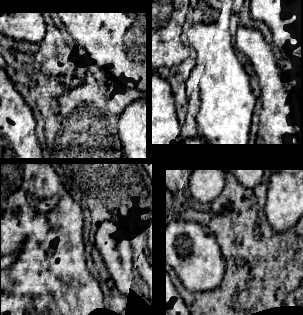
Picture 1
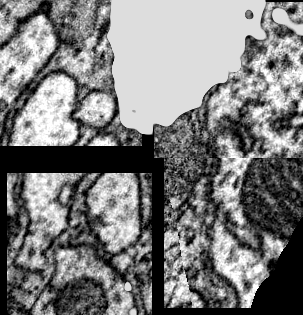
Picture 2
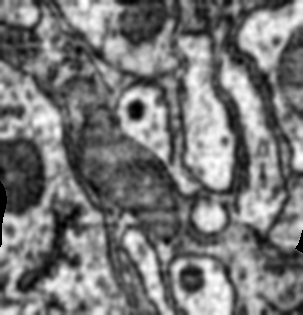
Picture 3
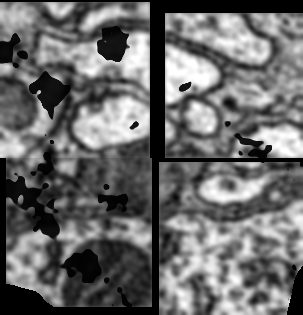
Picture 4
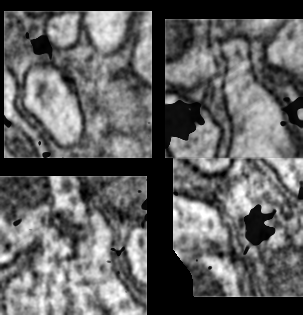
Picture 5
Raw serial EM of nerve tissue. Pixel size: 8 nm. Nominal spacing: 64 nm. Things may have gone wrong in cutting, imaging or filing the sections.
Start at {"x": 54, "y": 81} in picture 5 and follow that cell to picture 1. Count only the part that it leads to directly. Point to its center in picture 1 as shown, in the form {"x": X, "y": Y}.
{"x": 191, "y": 250}

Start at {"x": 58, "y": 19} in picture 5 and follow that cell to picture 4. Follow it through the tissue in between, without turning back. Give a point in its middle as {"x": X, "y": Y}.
{"x": 200, "y": 117}

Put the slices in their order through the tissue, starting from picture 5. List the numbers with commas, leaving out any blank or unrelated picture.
5, 2, 4, 1, 3

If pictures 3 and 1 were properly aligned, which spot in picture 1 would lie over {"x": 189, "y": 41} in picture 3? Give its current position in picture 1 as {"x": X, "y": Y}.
{"x": 199, "y": 33}

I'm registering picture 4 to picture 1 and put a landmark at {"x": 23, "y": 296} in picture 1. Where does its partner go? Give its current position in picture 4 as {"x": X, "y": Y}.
{"x": 249, "y": 288}

